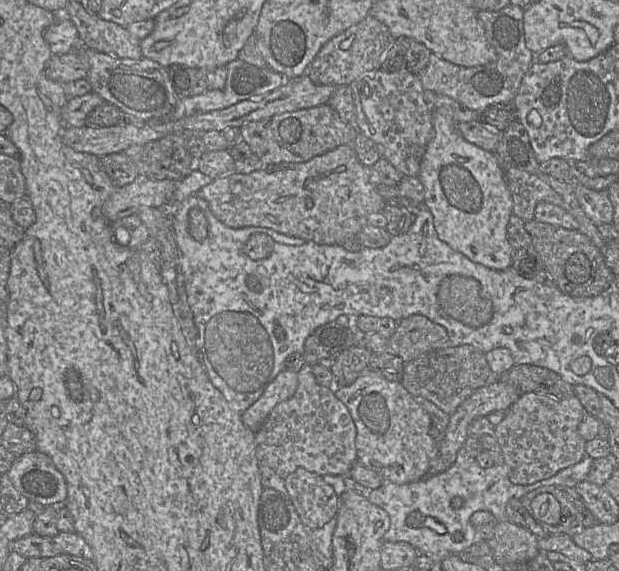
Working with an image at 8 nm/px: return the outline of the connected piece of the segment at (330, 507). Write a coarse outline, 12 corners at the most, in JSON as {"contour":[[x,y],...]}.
{"contour":[[297,468],[285,487],[301,522],[323,527],[338,496],[322,476]]}

